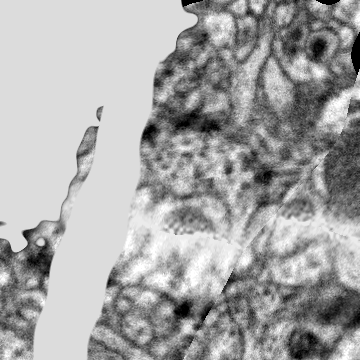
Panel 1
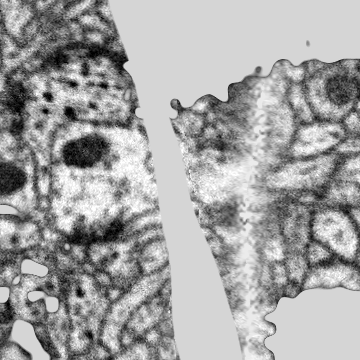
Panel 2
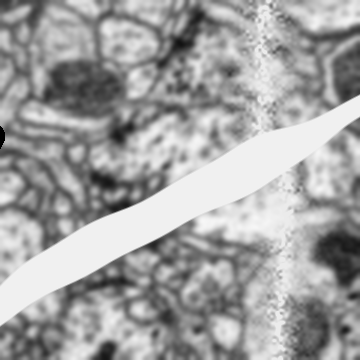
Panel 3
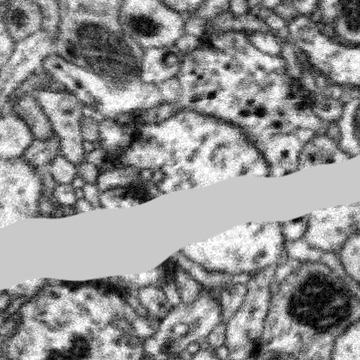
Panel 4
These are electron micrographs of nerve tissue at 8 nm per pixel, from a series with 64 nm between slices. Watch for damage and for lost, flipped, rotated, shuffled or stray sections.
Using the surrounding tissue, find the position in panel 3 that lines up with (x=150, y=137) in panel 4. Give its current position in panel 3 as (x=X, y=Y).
(x=135, y=144)

